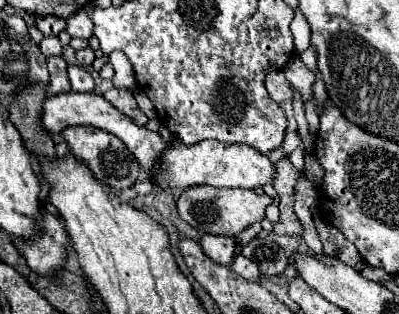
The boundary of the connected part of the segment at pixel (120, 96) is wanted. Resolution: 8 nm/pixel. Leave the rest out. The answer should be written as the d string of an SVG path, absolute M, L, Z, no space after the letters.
M108 90L108 92L104 92L102 94L112 106L116 106L116 110L120 110L122 114L126 114L128 118L132 118L138 126L144 126L146 122L148 122L148 118L142 114L142 110L138 108L138 104L136 104L136 100L134 100L134 96L130 94L130 92L126 92L126 90Z

